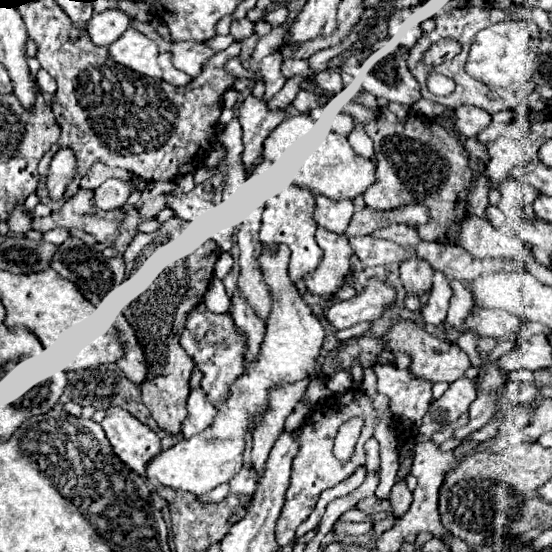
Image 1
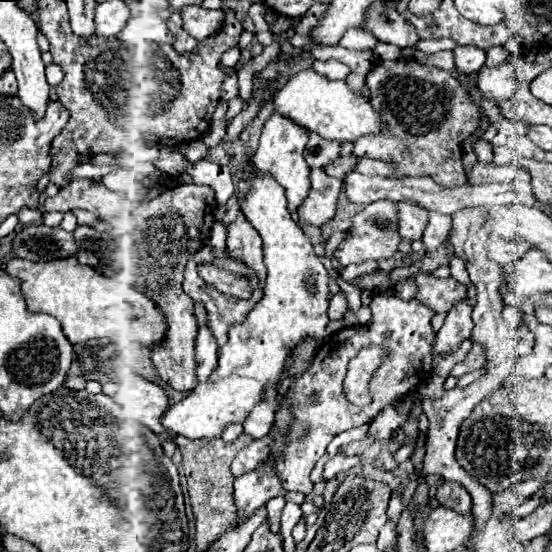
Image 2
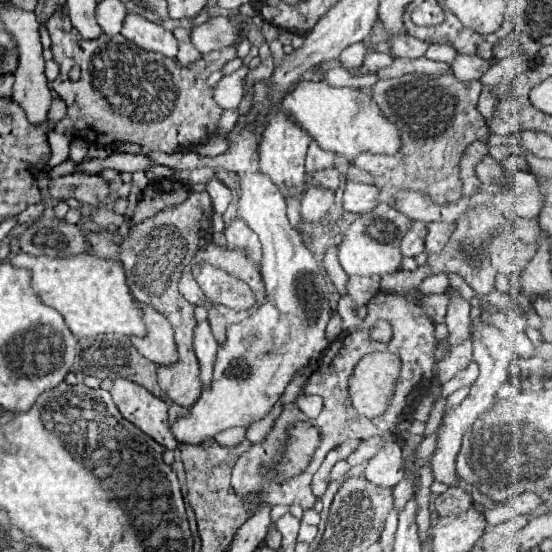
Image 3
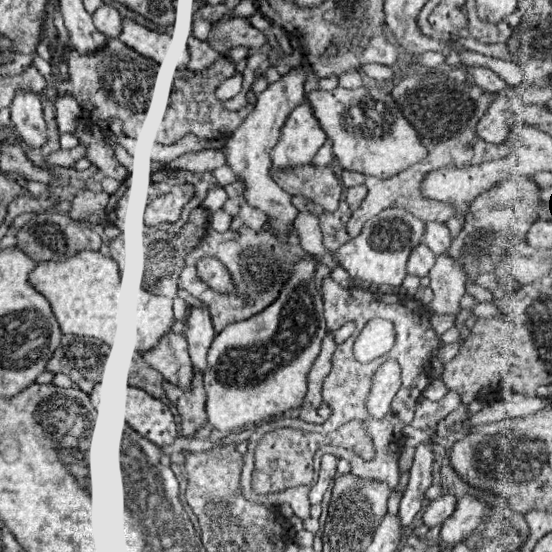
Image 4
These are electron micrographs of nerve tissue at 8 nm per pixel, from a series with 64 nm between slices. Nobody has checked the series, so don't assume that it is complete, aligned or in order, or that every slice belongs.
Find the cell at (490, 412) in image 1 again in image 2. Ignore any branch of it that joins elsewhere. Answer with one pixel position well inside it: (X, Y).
(476, 360)

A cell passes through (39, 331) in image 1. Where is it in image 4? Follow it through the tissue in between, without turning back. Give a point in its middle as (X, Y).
(87, 292)

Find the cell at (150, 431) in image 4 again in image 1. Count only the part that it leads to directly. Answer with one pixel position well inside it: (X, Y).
(135, 443)

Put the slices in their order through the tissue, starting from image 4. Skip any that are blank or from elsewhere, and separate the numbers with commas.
4, 3, 2, 1

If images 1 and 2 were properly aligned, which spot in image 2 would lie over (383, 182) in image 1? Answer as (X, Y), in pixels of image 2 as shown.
(376, 120)

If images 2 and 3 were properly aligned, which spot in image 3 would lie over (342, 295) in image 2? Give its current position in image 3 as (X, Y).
(342, 303)

